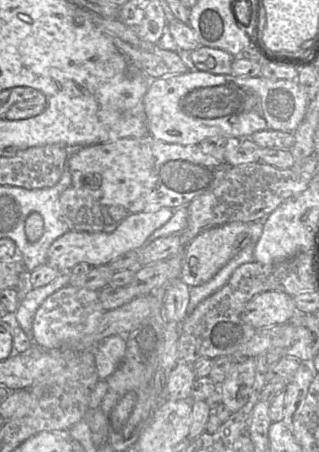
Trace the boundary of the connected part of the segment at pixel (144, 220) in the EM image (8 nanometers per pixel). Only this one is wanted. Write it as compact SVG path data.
M162 207L158 210L130 213L118 223L113 233L104 231L90 233L86 231L69 230L49 247L46 264L60 272L70 272L80 263L87 263L93 268L107 265L118 256L135 249L140 249L146 244L146 239L158 228L167 223L174 214L174 210Z

